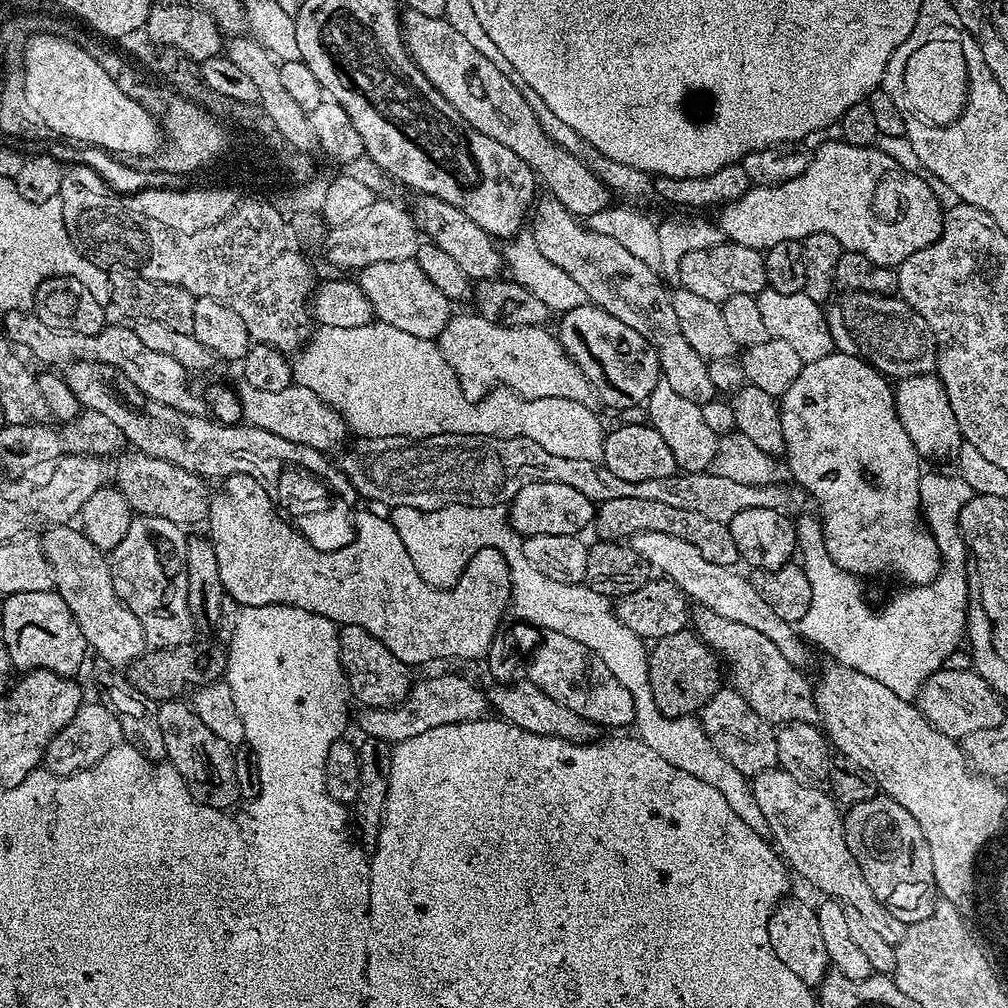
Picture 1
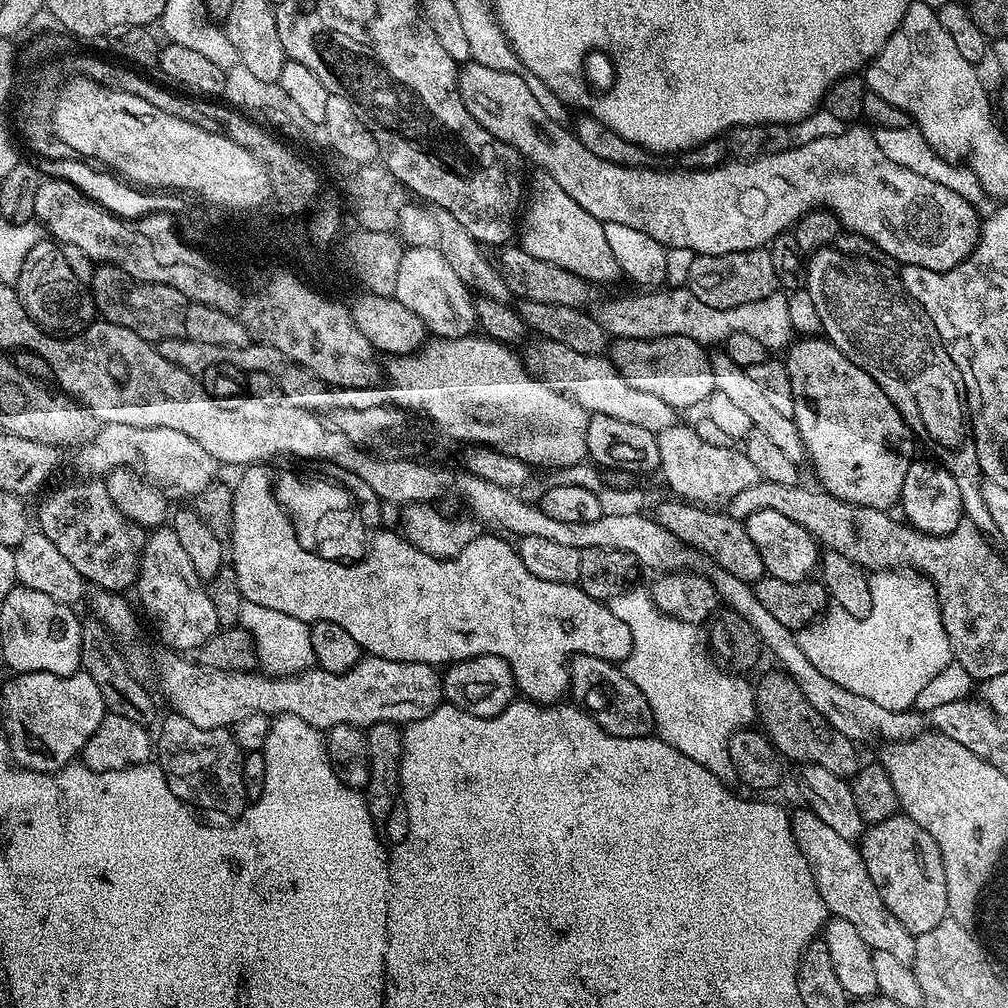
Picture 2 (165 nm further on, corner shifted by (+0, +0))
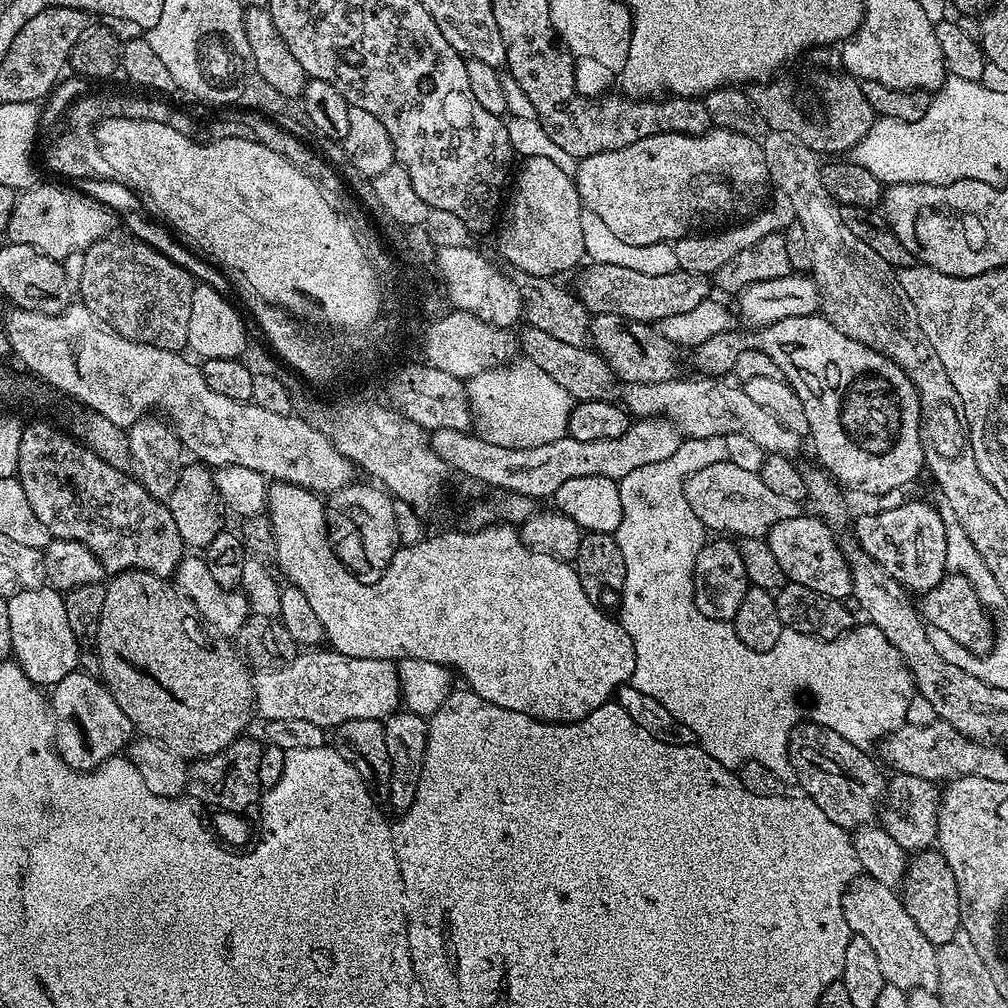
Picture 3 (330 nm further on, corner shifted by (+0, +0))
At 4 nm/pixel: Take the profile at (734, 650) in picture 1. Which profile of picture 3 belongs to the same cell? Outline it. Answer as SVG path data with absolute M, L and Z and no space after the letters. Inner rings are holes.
M801 722L788 739L788 760L792 764L795 783L804 787L801 788L803 795L809 796L822 809L822 814L830 818L830 822L849 830L873 823L884 799L886 776L880 773L881 765L875 759L872 761L868 755L865 749L854 746L846 738L842 738L842 734L834 734L834 730L821 724Z

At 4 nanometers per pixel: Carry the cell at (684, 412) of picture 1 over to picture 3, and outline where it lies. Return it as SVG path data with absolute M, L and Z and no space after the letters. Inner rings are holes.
M723 460L714 462L714 466L703 467L684 482L683 493L690 510L694 511L698 520L707 531L716 530L718 534L727 534L740 538L764 538L768 531L782 518L794 518L801 515L801 502L790 502L790 498L782 498L774 494L762 482L759 472L741 470L734 462Z

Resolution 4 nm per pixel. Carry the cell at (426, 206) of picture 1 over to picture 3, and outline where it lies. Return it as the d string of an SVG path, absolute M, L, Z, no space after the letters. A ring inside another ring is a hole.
M595 262L576 280L574 291L592 314L618 314L627 320L655 325L662 318L673 314L686 314L694 306L709 299L714 292L711 279L702 274L690 274L679 270L670 274L642 274L626 266L610 266Z

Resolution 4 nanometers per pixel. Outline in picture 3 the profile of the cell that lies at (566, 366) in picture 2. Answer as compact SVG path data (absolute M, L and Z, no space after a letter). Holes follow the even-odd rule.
M694 376L692 380L678 378L660 383L624 384L621 398L625 409L636 418L663 416L671 420L685 437L710 438L731 433L746 434L765 454L795 457L802 438L794 430L782 426L770 410L762 410L744 393L741 385L718 380L718 377Z

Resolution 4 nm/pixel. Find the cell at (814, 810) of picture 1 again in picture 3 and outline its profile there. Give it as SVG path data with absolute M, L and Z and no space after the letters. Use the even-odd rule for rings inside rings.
M861 874L844 893L842 910L853 934L866 938L874 954L878 954L878 966L882 966L885 984L893 984L905 990L921 988L936 992L939 989L937 945L931 944L926 934L914 926L914 918L910 918L896 888Z

